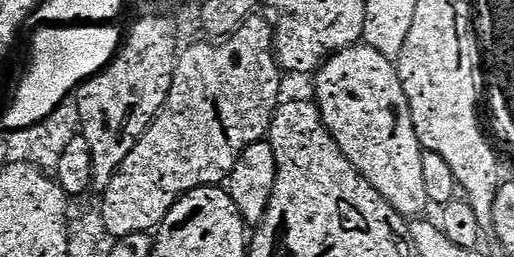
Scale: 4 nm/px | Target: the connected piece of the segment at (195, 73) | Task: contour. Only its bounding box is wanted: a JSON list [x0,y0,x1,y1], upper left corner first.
[100,16,283,239]

